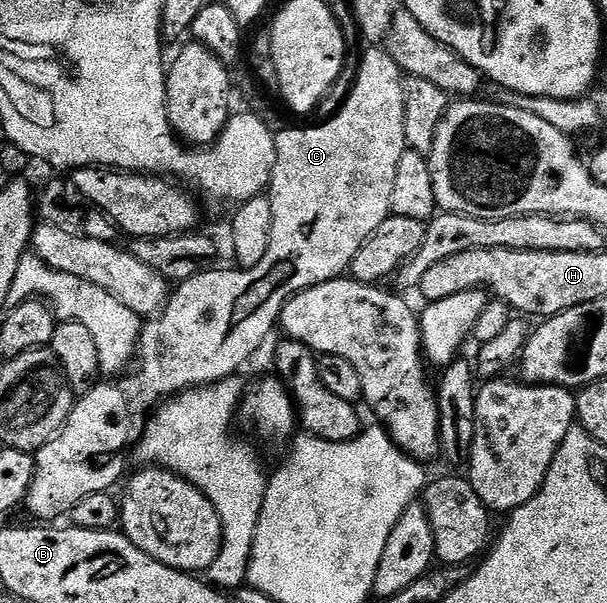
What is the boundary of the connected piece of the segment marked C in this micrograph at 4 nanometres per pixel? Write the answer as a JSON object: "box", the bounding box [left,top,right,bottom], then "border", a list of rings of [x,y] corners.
{"box":[25,46,409,520],"border":[[[368,46],[366,50],[367,52],[364,53],[363,60],[359,63],[359,76],[355,79],[355,88],[352,89],[351,96],[344,101],[343,108],[328,123],[323,123],[320,127],[291,127],[288,131],[282,132],[280,130],[276,134],[275,148],[277,149],[277,161],[273,165],[271,185],[269,188],[269,198],[273,205],[273,233],[269,237],[269,253],[265,253],[264,259],[258,265],[253,265],[252,267],[234,269],[235,271],[211,271],[212,269],[204,269],[198,275],[182,280],[176,286],[179,288],[176,291],[174,288],[170,292],[163,309],[142,324],[139,332],[139,346],[135,348],[135,359],[137,360],[137,364],[139,363],[139,371],[133,372],[132,375],[124,374],[118,381],[99,381],[86,388],[78,396],[75,408],[69,413],[69,417],[65,421],[65,425],[59,430],[58,435],[53,436],[34,456],[35,472],[33,473],[31,488],[27,490],[25,507],[28,507],[39,518],[36,520],[62,520],[59,518],[62,515],[64,518],[64,516],[70,513],[73,505],[77,505],[80,497],[86,497],[88,493],[97,493],[98,491],[111,491],[114,488],[114,483],[119,478],[121,478],[120,480],[124,478],[123,466],[126,465],[127,459],[123,456],[123,450],[127,446],[130,448],[138,440],[139,436],[143,434],[143,428],[145,426],[145,415],[143,419],[143,411],[148,410],[147,412],[150,412],[163,400],[166,400],[168,397],[174,397],[181,391],[186,391],[193,387],[204,387],[209,383],[215,383],[218,379],[228,379],[234,376],[238,372],[235,371],[238,367],[245,366],[258,353],[259,346],[270,337],[271,330],[276,330],[279,322],[279,314],[282,313],[283,307],[286,305],[288,299],[292,295],[296,295],[299,291],[304,291],[313,285],[321,285],[330,279],[340,278],[350,268],[353,257],[357,257],[357,249],[361,249],[361,245],[373,234],[377,229],[377,225],[384,223],[388,215],[391,214],[393,181],[397,177],[397,164],[401,161],[401,153],[409,150],[407,138],[405,137],[405,97],[403,96],[403,80],[405,76],[399,70],[399,66],[393,61],[393,57],[389,57],[389,53],[385,53],[380,47],[373,46]]]}

